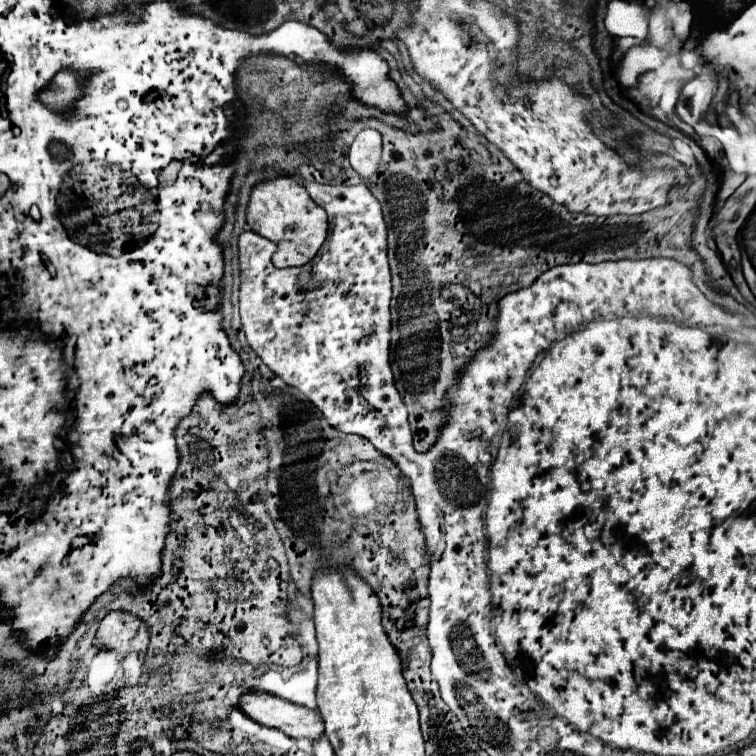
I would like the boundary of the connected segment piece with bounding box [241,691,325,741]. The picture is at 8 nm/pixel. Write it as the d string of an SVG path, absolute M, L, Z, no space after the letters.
M251 691L243 693L241 707L253 721L265 727L279 729L293 739L305 737L305 739L317 741L325 731L323 719L315 711L275 695L251 693Z

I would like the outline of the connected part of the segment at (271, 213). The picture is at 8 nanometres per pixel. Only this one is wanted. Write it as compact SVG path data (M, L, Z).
M273 177L271 181L257 185L247 207L247 223L257 235L281 247L281 251L275 251L273 255L275 267L301 267L309 263L327 237L325 209L311 201L307 189L299 185L295 177Z

